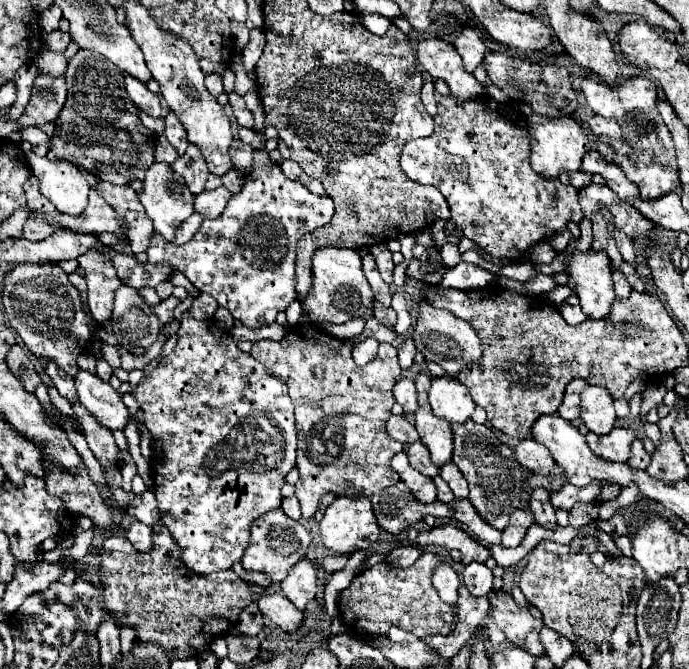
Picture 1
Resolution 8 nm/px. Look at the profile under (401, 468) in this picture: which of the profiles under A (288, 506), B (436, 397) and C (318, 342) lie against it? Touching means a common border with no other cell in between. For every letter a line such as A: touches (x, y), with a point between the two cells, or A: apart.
A: apart
B: apart
C: touches (393, 467)

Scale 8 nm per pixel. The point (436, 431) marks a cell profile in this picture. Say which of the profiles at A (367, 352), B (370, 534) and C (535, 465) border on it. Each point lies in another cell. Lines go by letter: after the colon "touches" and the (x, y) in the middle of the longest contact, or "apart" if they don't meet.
A: apart
B: apart
C: apart

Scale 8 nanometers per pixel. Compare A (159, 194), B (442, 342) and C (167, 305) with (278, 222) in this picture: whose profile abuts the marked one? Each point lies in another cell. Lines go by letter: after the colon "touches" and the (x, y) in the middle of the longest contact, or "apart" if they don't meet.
A: touches (163, 237)
B: apart
C: apart

